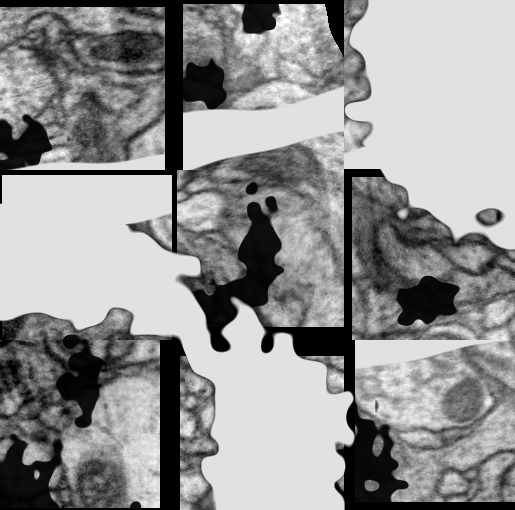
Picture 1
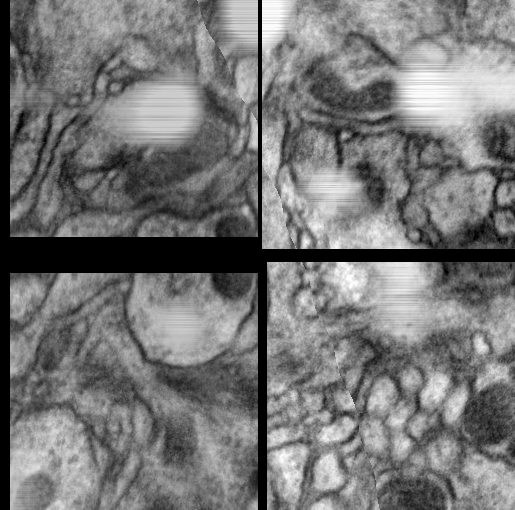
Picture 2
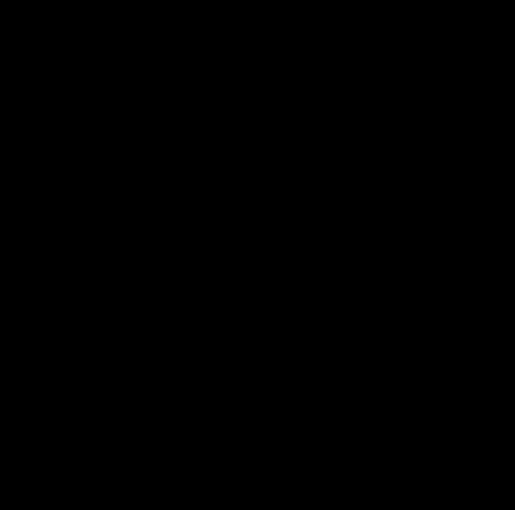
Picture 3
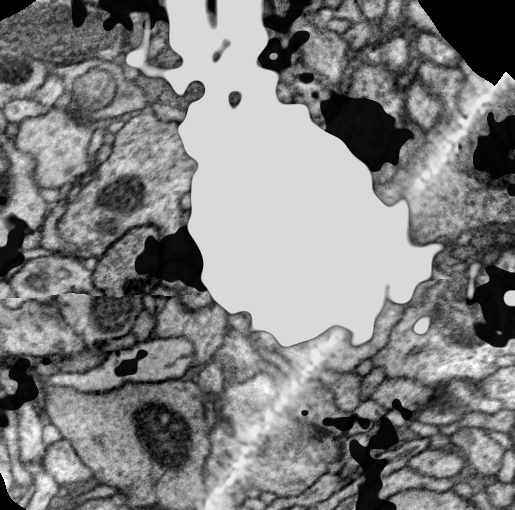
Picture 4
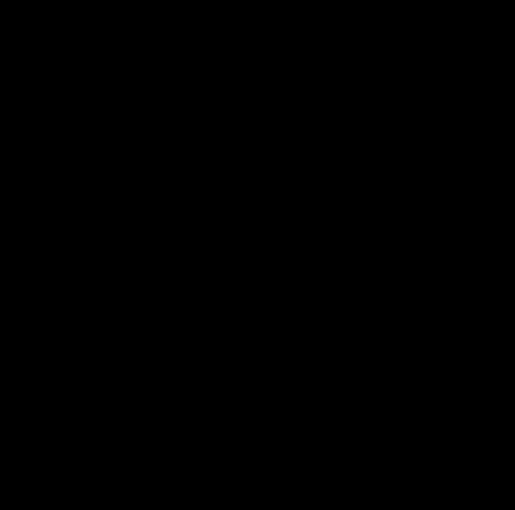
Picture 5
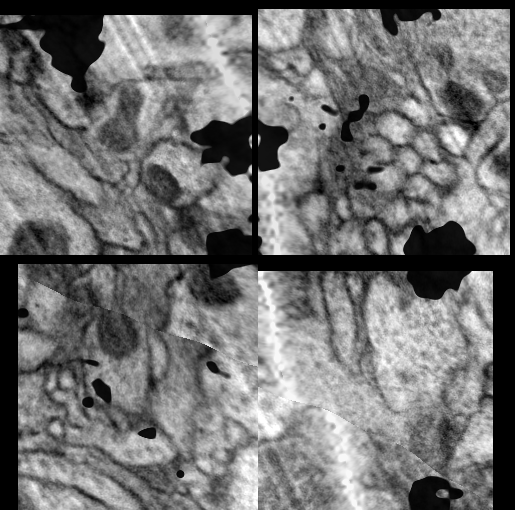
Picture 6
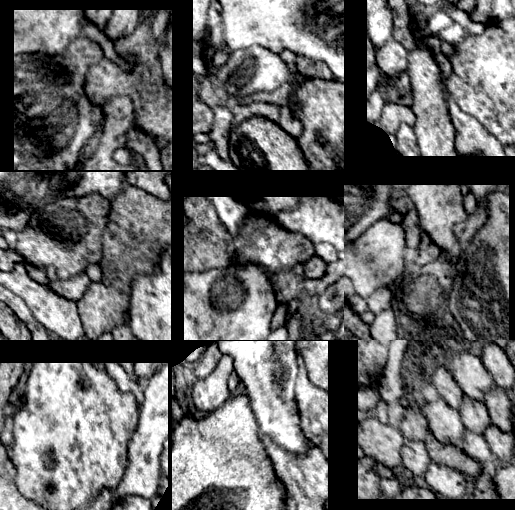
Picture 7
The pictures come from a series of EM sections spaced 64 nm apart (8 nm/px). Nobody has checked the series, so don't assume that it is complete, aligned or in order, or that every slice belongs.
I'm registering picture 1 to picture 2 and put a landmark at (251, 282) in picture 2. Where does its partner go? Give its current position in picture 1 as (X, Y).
(462, 421)

